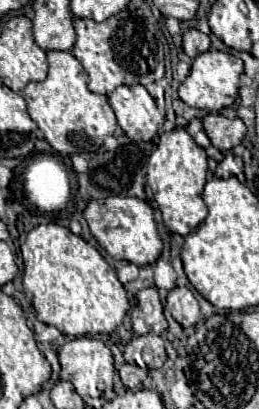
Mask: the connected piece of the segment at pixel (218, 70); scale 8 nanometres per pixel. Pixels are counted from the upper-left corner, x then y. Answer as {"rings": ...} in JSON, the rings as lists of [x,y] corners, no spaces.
{"rings":[[[209,49],[193,59],[189,77],[179,85],[177,93],[183,103],[197,109],[219,111],[223,107],[231,107],[239,95],[239,75],[243,73],[243,61],[231,53]]]}

